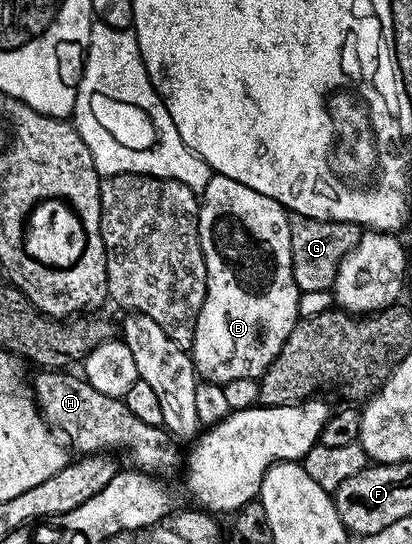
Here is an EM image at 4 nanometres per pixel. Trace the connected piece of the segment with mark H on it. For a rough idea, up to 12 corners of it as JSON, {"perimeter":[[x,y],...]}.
{"perimeter":[[44,369],[32,395],[79,454],[128,449],[151,475],[180,459],[163,426],[81,376]]}

